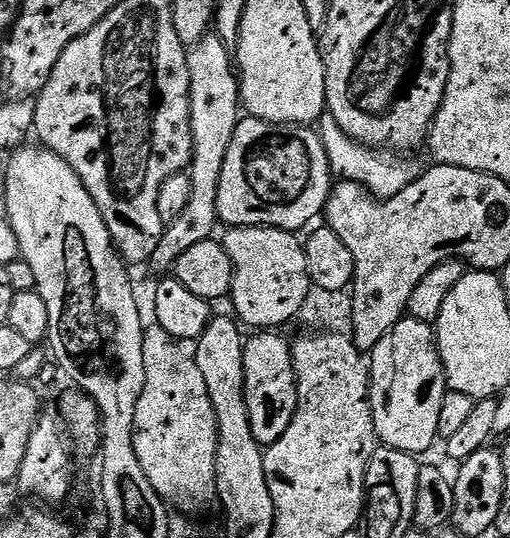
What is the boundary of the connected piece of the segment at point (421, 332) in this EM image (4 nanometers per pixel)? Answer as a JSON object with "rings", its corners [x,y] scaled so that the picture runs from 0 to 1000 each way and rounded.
{"rings":[[[790,591],[778,606],[722,656],[725,678],[725,753],[733,779],[733,809],[759,833],[792,836],[806,844],[835,840],[861,816],[863,747],[871,747],[875,690],[859,656],[859,626],[845,604]]]}

